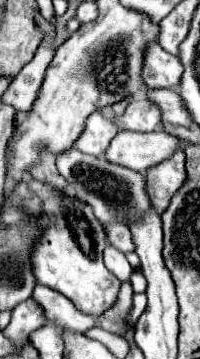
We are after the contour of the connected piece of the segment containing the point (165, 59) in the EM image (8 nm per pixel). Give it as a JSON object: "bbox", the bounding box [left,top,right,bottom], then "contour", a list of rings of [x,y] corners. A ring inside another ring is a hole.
{"bbox":[143,43,183,89],"contour":[[[159,43],[149,45],[143,63],[143,81],[151,89],[179,89],[183,65],[181,61],[167,53]]]}

